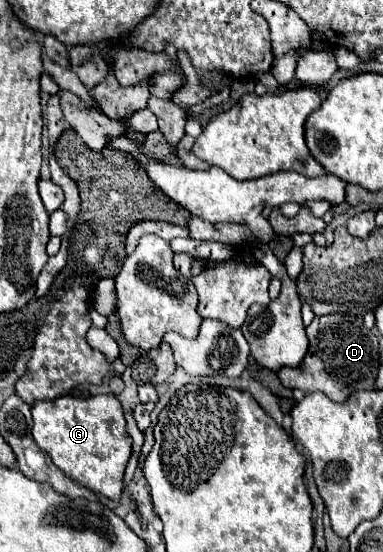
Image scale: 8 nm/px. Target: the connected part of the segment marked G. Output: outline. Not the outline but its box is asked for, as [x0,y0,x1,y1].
[31,395,133,499]

